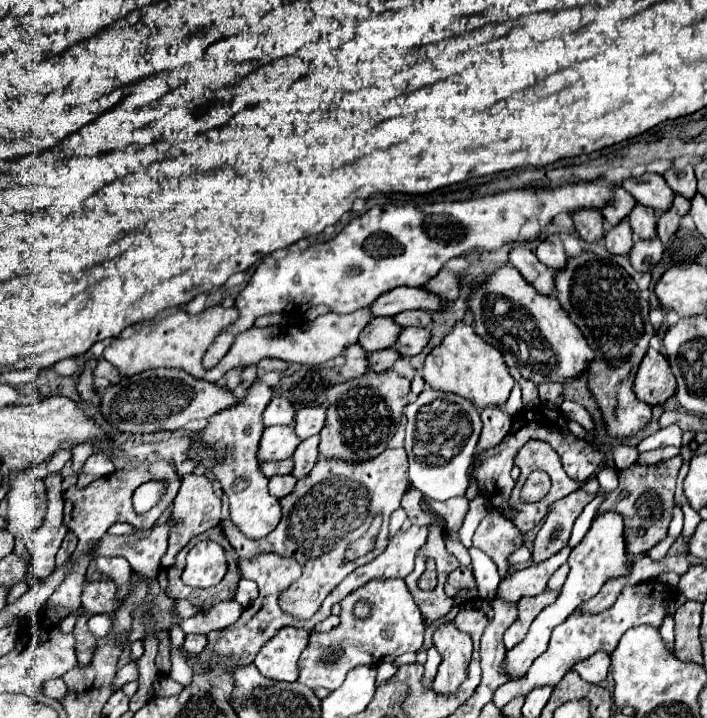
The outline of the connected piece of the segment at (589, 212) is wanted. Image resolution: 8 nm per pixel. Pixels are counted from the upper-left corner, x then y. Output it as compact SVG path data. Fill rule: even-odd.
M582 209L582 211L574 213L572 219L574 219L578 235L588 243L600 241L606 233L604 231L604 217L600 215L598 209Z

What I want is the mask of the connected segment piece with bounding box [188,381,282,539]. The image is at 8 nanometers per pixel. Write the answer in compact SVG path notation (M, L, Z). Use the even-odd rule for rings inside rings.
M256 381L246 391L246 395L244 395L244 399L238 407L232 407L230 411L222 411L222 413L214 415L212 419L208 419L208 425L204 429L200 429L200 433L194 435L194 445L190 445L190 449L188 449L188 459L204 465L208 471L212 469L214 479L220 483L224 495L230 501L230 519L250 539L266 537L280 523L280 515L282 515L280 501L268 493L268 479L260 471L260 461L256 461L256 443L260 443L260 435L264 431L262 413L264 413L264 407L270 401L272 401L272 389L266 383ZM198 435L200 435L200 441L204 443L204 451L200 451L200 447L196 447L198 445Z

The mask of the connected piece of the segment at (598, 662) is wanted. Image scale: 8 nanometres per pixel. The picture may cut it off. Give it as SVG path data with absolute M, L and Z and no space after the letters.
M600 651L600 653L594 653L590 659L584 659L584 661L576 663L574 669L588 683L602 683L606 679L608 667L610 667L610 655Z

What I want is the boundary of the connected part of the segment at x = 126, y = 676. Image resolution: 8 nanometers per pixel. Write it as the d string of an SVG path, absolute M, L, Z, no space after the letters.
M130 661L128 665L124 665L122 669L118 669L116 679L114 679L114 691L122 689L126 683L136 681L138 679L138 669L136 669L136 661Z

